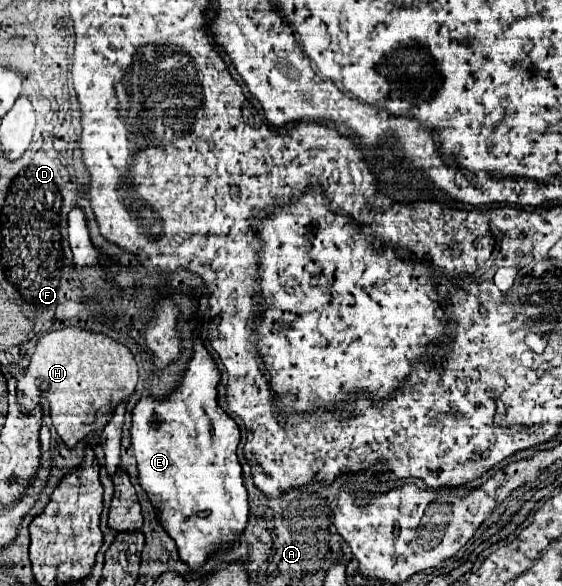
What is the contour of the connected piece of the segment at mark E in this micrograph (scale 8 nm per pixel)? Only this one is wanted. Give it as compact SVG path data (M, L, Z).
M196 334L194 356L188 362L188 368L178 388L162 398L142 396L132 410L130 444L138 462L138 482L154 500L166 532L170 532L178 546L180 558L190 568L200 568L206 556L214 552L220 544L234 542L248 520L248 494L242 482L242 466L236 458L240 428L218 404L218 382L220 372L212 356L204 348L202 338Z

